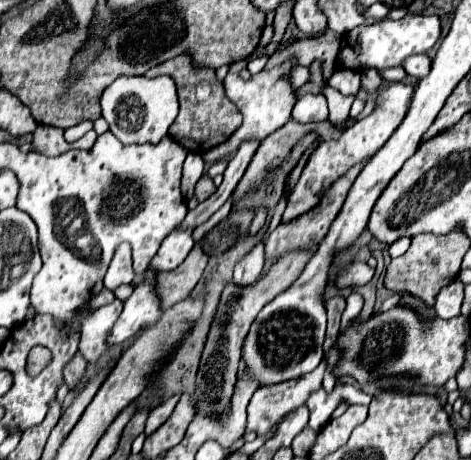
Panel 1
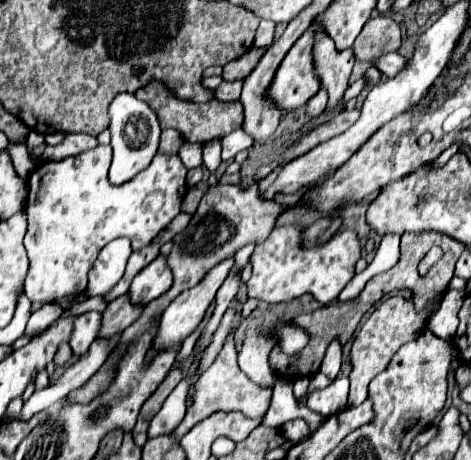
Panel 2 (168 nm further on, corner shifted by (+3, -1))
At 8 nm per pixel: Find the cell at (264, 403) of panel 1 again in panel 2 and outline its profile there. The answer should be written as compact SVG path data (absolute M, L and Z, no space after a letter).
M229 335L225 349L221 349L217 361L197 379L195 383L195 391L191 395L191 405L187 407L187 413L183 417L183 421L175 427L175 431L171 433L173 439L181 439L195 423L203 421L207 415L215 413L215 411L241 411L243 415L257 419L263 417L271 405L271 395L273 395L273 387L259 387L255 383L251 383L247 379L247 375L239 369L237 365L237 351L233 345L233 335Z

